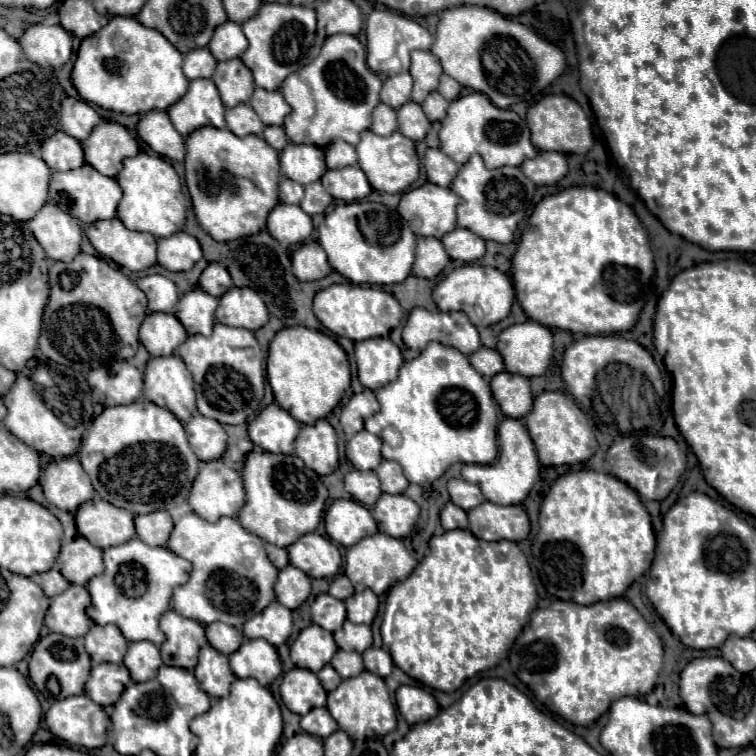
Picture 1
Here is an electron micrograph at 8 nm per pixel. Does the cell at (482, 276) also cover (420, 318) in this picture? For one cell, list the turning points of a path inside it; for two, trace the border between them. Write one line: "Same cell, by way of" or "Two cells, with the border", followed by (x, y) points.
Two cells, with the border (437, 310), (440, 310), (441, 312), (463, 311), (470, 318), (470, 321), (477, 328), (479, 328)

